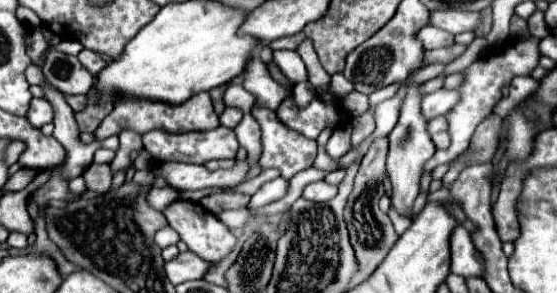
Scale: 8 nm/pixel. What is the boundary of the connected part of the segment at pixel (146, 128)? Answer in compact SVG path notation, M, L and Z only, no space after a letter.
M208 92L194 94L184 104L162 104L158 100L114 100L114 110L102 120L102 124L94 132L94 138L104 140L112 134L120 134L122 130L136 130L144 134L158 128L168 132L190 132L190 130L212 130L216 126L220 126L220 122L212 108Z

